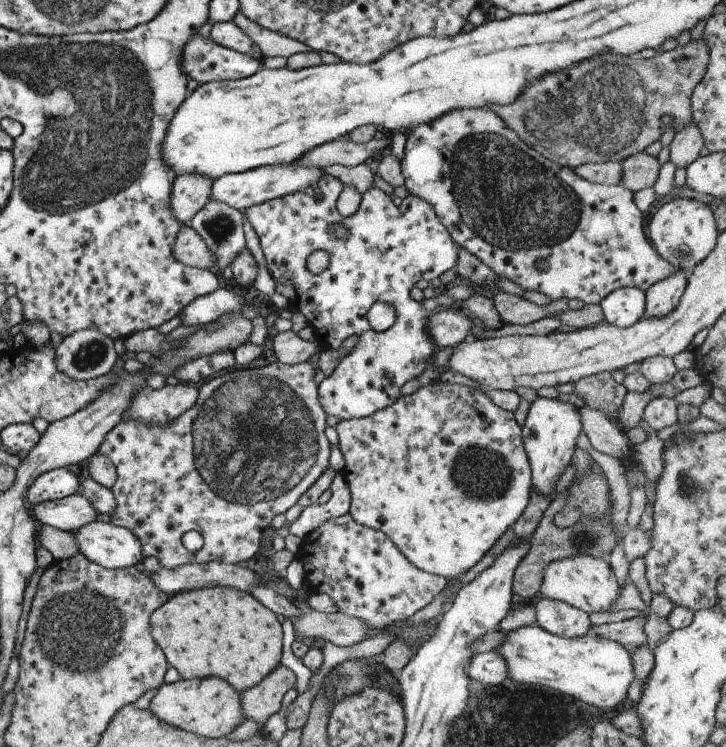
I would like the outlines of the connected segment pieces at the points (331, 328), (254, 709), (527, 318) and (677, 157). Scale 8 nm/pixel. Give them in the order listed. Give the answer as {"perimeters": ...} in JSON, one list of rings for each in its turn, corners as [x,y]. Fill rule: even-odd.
{"perimeters":[[[[326,173],[322,176],[322,178],[320,178],[320,182],[318,182],[318,186],[316,188],[306,188],[306,190],[300,190],[300,192],[294,192],[294,194],[286,195],[282,199],[277,198],[267,200],[262,204],[251,206],[244,213],[252,228],[254,228],[258,235],[262,252],[264,252],[264,260],[266,260],[266,268],[268,268],[268,272],[270,273],[272,280],[274,280],[274,284],[276,284],[276,292],[288,298],[291,310],[295,309],[304,314],[304,318],[306,318],[308,325],[314,328],[314,337],[318,344],[326,349],[335,349],[340,348],[347,338],[351,336],[358,337],[358,341],[350,353],[342,358],[342,360],[338,362],[338,366],[336,366],[336,369],[332,372],[332,374],[324,378],[324,380],[318,385],[318,400],[320,400],[320,404],[322,404],[324,412],[326,412],[327,415],[338,416],[338,418],[346,420],[370,416],[371,414],[378,412],[378,410],[382,410],[383,408],[390,406],[391,403],[396,402],[398,397],[401,396],[400,388],[402,388],[408,380],[418,378],[418,376],[424,372],[426,366],[428,366],[428,362],[432,360],[435,344],[432,342],[432,338],[430,338],[430,334],[428,334],[428,326],[426,326],[426,322],[428,322],[428,312],[422,308],[421,302],[412,299],[410,296],[410,290],[416,286],[416,282],[418,282],[418,280],[434,280],[434,278],[442,276],[442,274],[444,274],[447,270],[454,269],[458,260],[458,248],[460,246],[452,240],[452,237],[446,230],[446,227],[440,224],[440,220],[438,220],[438,216],[436,216],[436,213],[432,210],[432,206],[417,196],[409,194],[403,199],[400,206],[396,206],[392,203],[390,195],[378,189],[376,186],[372,186],[368,192],[361,194],[361,201],[358,210],[352,214],[352,216],[345,217],[342,216],[342,214],[338,212],[338,208],[336,208],[336,203],[338,202],[338,197],[340,196],[342,189],[342,182],[340,182],[338,178],[334,178],[331,174]],[[336,224],[346,226],[346,230],[348,230],[348,236],[346,236],[346,238],[336,238],[336,236],[334,236],[332,226],[336,226]],[[316,250],[324,250],[324,252],[328,252],[328,256],[330,256],[330,263],[328,264],[328,267],[318,275],[310,273],[306,267],[306,260],[308,260],[308,256],[310,256],[312,252],[316,252]],[[376,302],[390,304],[396,313],[395,323],[384,332],[376,332],[371,328],[368,322],[368,311],[372,308],[372,306],[374,306],[374,304],[376,304]]],[[[280,664],[274,668],[262,682],[245,690],[240,695],[242,710],[246,720],[265,724],[282,706],[282,698],[288,690],[294,688],[296,676],[290,668]]],[[[495,290],[493,300],[501,322],[504,325],[520,324],[520,326],[526,326],[526,324],[536,322],[540,318],[551,317],[554,314],[566,312],[569,309],[570,299],[560,298],[560,300],[552,300],[550,304],[543,307],[523,297],[511,295],[501,290]]],[[[690,120],[688,126],[674,135],[670,145],[670,162],[676,164],[678,170],[686,170],[687,166],[700,156],[704,147],[704,136],[700,128]]]]}

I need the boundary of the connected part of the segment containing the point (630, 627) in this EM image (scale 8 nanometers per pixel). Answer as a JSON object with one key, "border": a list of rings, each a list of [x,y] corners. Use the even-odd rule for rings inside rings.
{"border":[[[644,616],[625,619],[619,622],[605,623],[592,627],[594,634],[612,642],[618,642],[620,646],[625,646],[626,650],[634,652],[638,646],[647,644],[648,638],[644,633]]]}

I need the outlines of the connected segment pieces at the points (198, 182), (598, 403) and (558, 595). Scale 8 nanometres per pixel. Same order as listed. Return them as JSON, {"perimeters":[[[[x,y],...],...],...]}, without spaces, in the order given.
{"perimeters":[[[[182,174],[176,177],[170,194],[170,210],[178,218],[179,223],[188,226],[189,220],[209,201],[212,182],[214,179],[200,174]]],[[[608,371],[577,380],[574,392],[584,398],[588,407],[604,412],[611,421],[618,416],[618,410],[628,394],[622,381],[616,382]]],[[[586,554],[570,556],[562,560],[554,561],[544,570],[540,592],[544,598],[565,602],[574,608],[579,608],[592,614],[592,612],[606,612],[615,603],[619,596],[620,585],[613,573],[607,558],[594,558]]]]}

